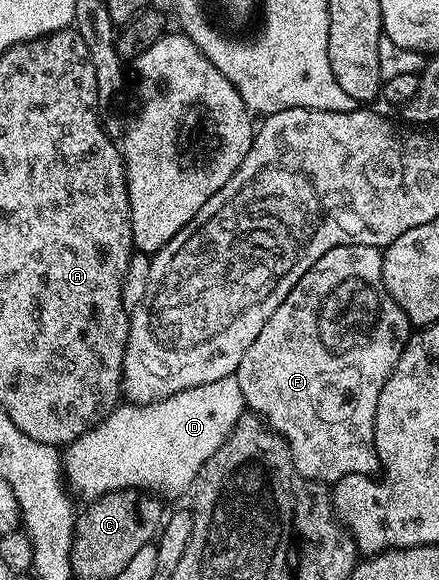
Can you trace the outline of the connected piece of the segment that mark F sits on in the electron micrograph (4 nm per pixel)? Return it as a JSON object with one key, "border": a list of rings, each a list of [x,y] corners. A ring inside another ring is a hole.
{"border":[[[338,245],[333,247],[333,251],[321,255],[321,259],[317,259],[317,263],[309,267],[305,275],[301,275],[293,291],[285,295],[281,307],[277,307],[277,311],[269,315],[269,323],[261,327],[261,335],[253,339],[249,351],[245,351],[233,376],[238,379],[241,389],[245,389],[243,397],[249,397],[249,403],[253,403],[253,411],[258,405],[261,405],[261,410],[269,409],[269,419],[273,419],[271,428],[275,430],[281,425],[281,431],[289,435],[288,441],[293,441],[291,453],[297,453],[295,466],[301,467],[306,477],[311,477],[309,425],[323,425],[317,427],[323,429],[323,441],[317,441],[319,451],[315,457],[319,459],[317,463],[323,463],[323,467],[313,469],[313,475],[321,475],[324,483],[340,481],[345,475],[365,474],[371,477],[380,470],[375,447],[377,399],[380,398],[381,388],[392,374],[412,331],[413,326],[408,317],[385,287],[382,250],[373,245]],[[341,387],[349,387],[349,391],[335,391]],[[335,393],[347,393],[351,397],[351,407],[343,405],[345,399],[323,399],[323,395],[335,397]],[[313,409],[327,409],[327,415]],[[349,415],[351,433],[343,427]]]}

